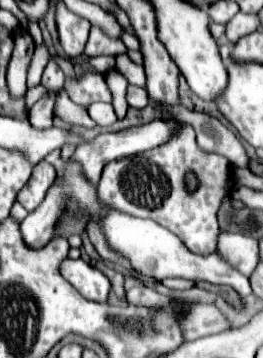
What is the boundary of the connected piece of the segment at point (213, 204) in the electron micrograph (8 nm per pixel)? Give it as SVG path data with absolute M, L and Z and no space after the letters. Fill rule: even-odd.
M184 128L182 138L154 148L132 158L120 158L106 164L102 178L98 182L100 200L106 206L124 210L126 214L152 218L170 232L174 232L190 252L212 254L218 242L218 220L216 212L232 184L232 172L228 158L220 154L208 154L198 148L194 130ZM192 170L198 178L198 188L188 192L186 174Z

